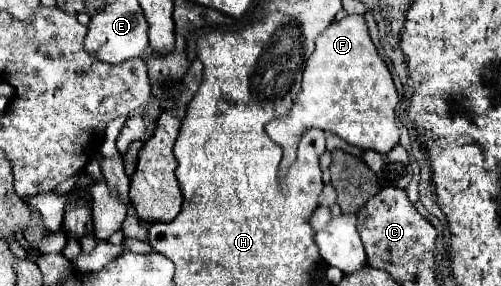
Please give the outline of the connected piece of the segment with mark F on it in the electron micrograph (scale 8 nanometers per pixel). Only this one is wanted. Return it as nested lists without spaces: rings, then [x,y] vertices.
[[[345,16],[341,22],[333,22],[315,40],[315,52],[307,60],[301,92],[295,98],[291,112],[265,126],[269,138],[283,148],[281,172],[287,172],[293,164],[297,142],[301,140],[301,134],[311,128],[331,132],[361,150],[387,154],[399,144],[399,128],[395,126],[397,100],[391,72],[377,54],[365,20],[361,16]]]

